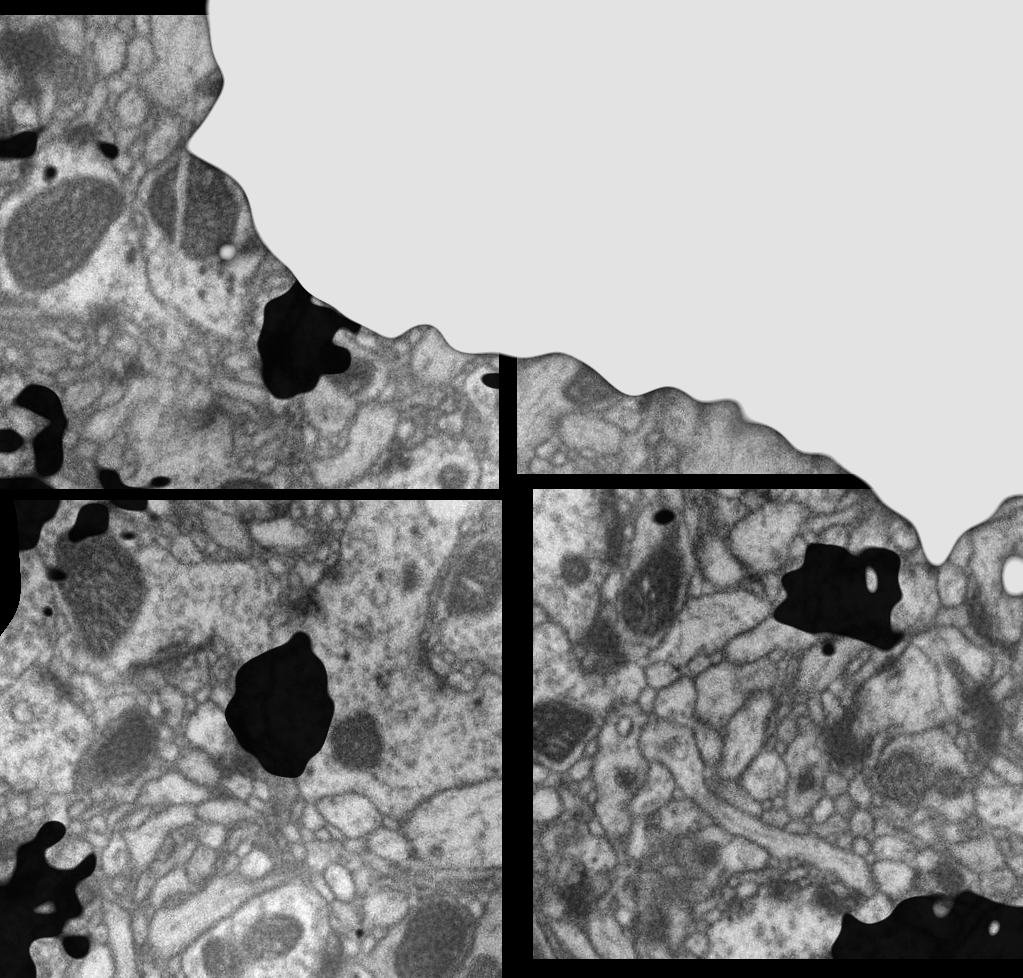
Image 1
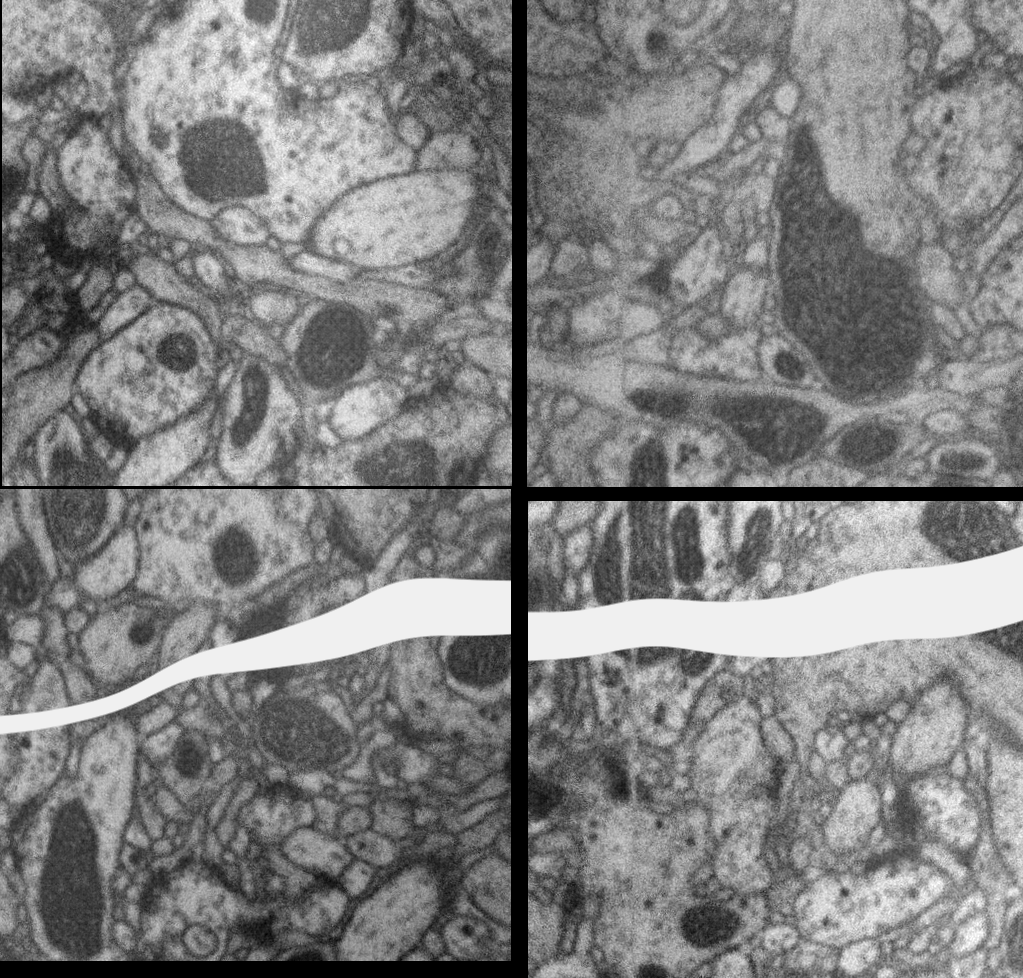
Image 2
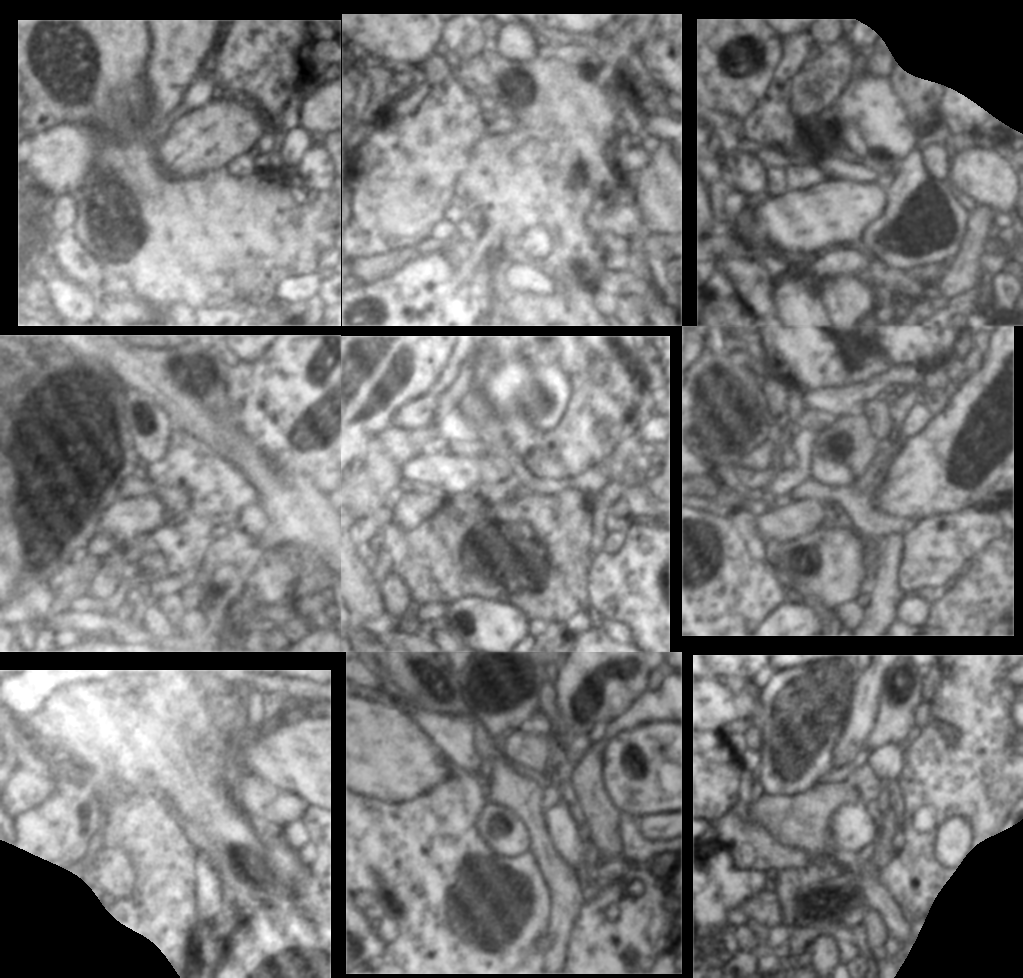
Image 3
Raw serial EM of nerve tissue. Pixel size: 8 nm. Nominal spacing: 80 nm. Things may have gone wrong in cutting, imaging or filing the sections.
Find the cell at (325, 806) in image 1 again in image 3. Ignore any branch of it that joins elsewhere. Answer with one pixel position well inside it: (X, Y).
(506, 833)

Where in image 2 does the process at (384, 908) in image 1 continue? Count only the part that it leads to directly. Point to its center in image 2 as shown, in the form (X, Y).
(268, 308)

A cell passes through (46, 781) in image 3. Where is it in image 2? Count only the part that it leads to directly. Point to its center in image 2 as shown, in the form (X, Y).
(684, 5)

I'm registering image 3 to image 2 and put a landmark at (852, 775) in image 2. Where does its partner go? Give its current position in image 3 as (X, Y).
(319, 131)

